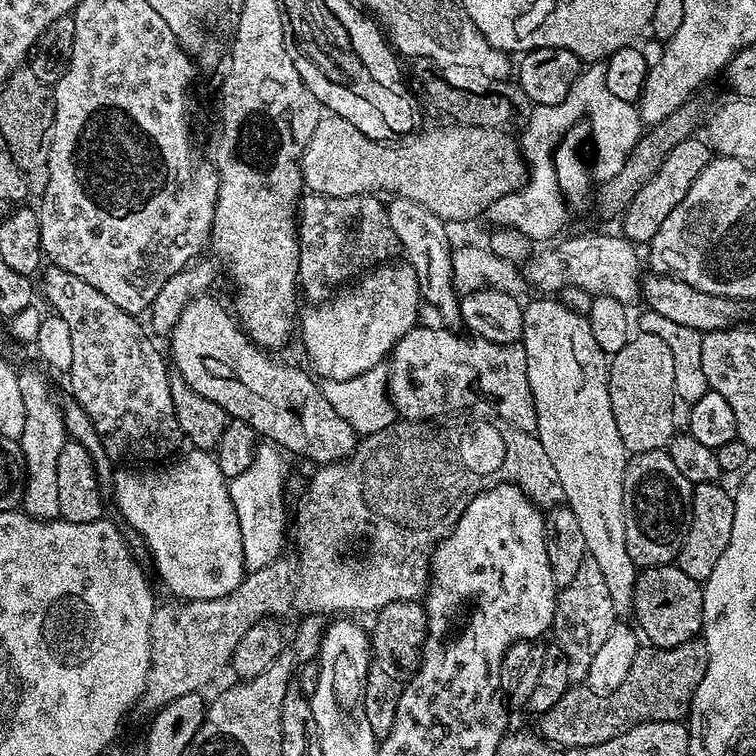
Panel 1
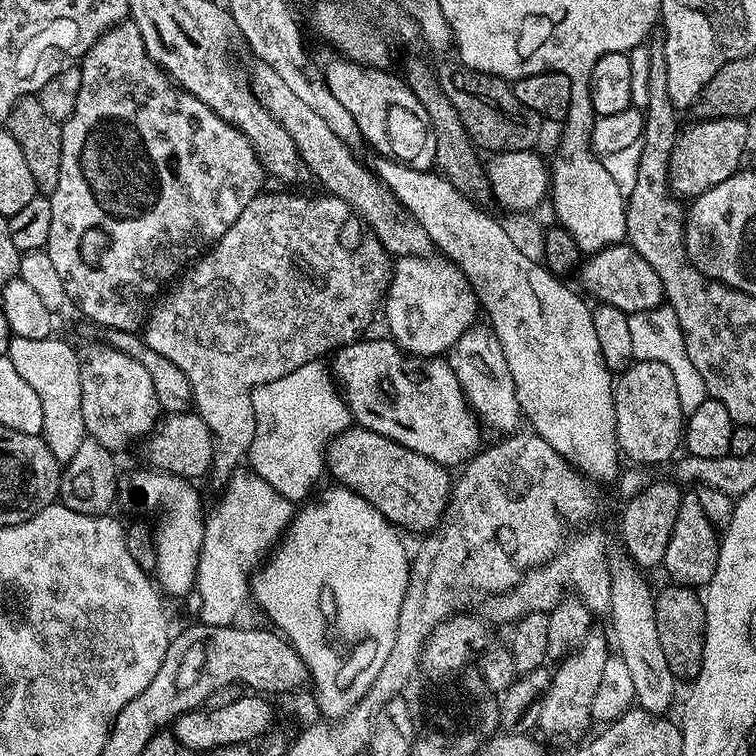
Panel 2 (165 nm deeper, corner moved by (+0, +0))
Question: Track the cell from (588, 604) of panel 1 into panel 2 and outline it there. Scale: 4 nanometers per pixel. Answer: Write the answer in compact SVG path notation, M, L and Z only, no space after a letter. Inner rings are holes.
M589 634L572 653L555 665L552 681L546 690L546 698L542 702L542 714L538 725L539 735L549 745L552 743L576 746L585 739L584 731L587 730L588 724L593 723L594 693L598 690L602 669L606 666L610 655L610 640L607 635L604 636Z

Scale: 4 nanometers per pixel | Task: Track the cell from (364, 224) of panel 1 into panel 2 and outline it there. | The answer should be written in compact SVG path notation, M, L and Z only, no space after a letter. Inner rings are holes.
M261 191L259 196L254 197L246 205L246 210L242 210L242 214L238 214L238 222L234 222L234 226L230 226L230 230L226 230L226 234L222 234L222 238L179 277L178 283L171 289L173 292L168 297L165 295L151 309L142 329L144 342L150 346L150 350L154 350L154 354L160 354L162 358L168 358L170 362L174 362L174 366L178 366L178 370L182 370L182 374L188 379L192 391L191 407L212 431L214 454L210 472L213 477L216 475L220 482L227 481L228 477L237 469L239 464L236 463L247 457L250 446L254 442L256 423L254 422L252 391L266 382L277 380L298 370L298 366L306 366L306 362L320 360L324 358L324 355L327 357L329 354L335 353L336 349L345 348L348 344L355 344L357 340L361 339L367 333L364 331L371 326L372 319L375 316L377 319L378 309L381 307L394 267L390 255L378 238L342 198L327 194L319 194L320 196L316 197L291 196L288 192L268 191Z

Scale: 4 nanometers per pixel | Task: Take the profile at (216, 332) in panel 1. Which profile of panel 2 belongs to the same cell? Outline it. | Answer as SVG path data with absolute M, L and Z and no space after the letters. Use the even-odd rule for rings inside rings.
M350 426L328 441L326 472L336 479L333 481L339 487L366 498L366 502L370 502L370 506L374 506L374 510L382 513L397 529L419 534L427 534L439 526L454 481L443 464L359 426Z

